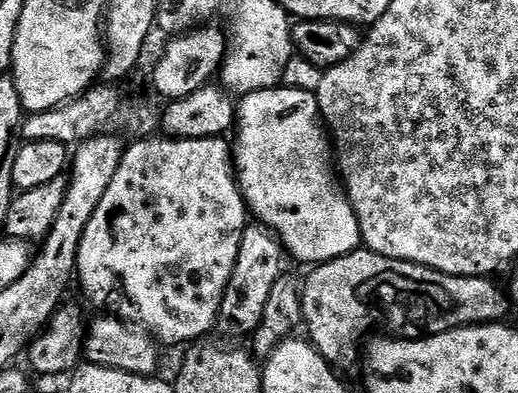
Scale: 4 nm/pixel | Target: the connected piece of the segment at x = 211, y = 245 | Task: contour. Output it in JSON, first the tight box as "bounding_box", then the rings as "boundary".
{"bounding_box":[76,135,250,345],"boundary":[[[149,135],[143,139],[133,140],[127,146],[120,160],[118,171],[110,187],[106,187],[106,195],[102,195],[102,203],[98,203],[98,211],[86,223],[86,231],[82,235],[82,243],[76,256],[76,277],[84,297],[100,311],[107,311],[129,325],[140,325],[147,333],[152,334],[157,342],[168,345],[184,345],[201,340],[203,333],[215,330],[220,315],[220,304],[224,298],[226,287],[230,283],[230,275],[234,271],[234,263],[238,259],[238,247],[242,243],[242,235],[250,221],[250,214],[244,204],[244,196],[240,193],[240,184],[236,182],[234,172],[234,149],[227,145],[224,137],[210,139],[178,139],[163,135]]]}

